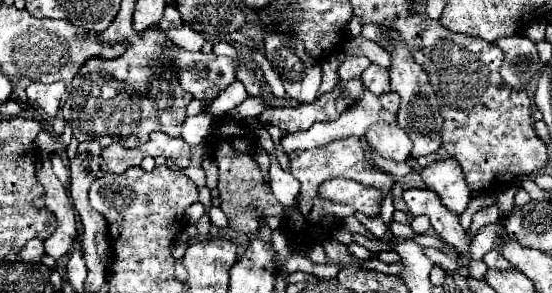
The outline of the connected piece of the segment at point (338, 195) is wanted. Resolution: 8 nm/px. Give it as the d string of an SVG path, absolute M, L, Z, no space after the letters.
M348 179L326 181L320 187L320 197L350 205L368 217L376 217L380 213L380 193L376 193L376 189L364 189L364 185L354 185L354 181Z

